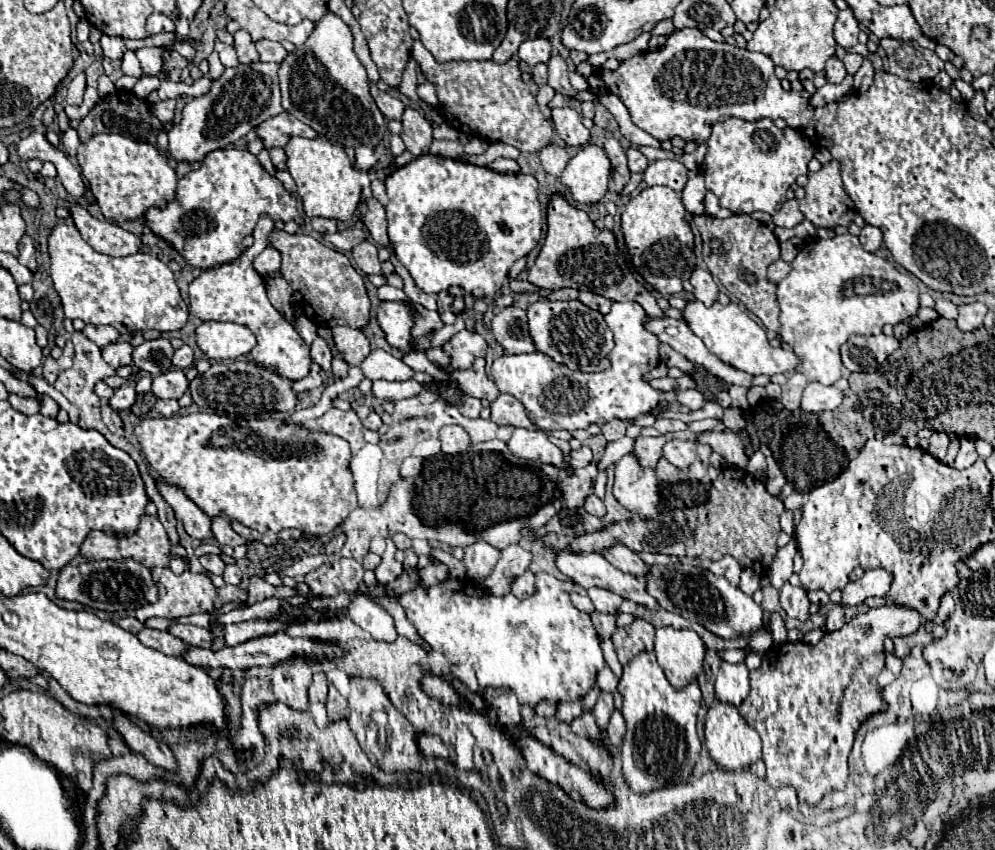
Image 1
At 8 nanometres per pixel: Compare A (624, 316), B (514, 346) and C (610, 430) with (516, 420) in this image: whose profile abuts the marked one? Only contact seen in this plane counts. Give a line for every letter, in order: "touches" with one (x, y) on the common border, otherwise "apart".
A: touches (524, 408)
B: apart
C: apart

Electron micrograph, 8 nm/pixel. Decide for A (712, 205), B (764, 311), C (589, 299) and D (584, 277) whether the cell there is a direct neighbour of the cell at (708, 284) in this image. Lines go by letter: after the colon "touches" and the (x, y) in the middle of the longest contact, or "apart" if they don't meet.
A: apart
B: touches (714, 277)
C: apart
D: apart

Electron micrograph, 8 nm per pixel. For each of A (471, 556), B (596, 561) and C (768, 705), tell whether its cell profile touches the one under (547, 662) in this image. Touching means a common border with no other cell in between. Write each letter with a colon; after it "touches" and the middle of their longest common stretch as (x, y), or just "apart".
A: touches (476, 584)
B: touches (577, 583)
C: apart

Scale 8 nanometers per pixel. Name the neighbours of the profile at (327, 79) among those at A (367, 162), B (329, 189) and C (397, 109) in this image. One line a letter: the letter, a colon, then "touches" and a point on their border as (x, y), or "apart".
A: touches (365, 144)
B: touches (331, 141)
C: touches (376, 104)

